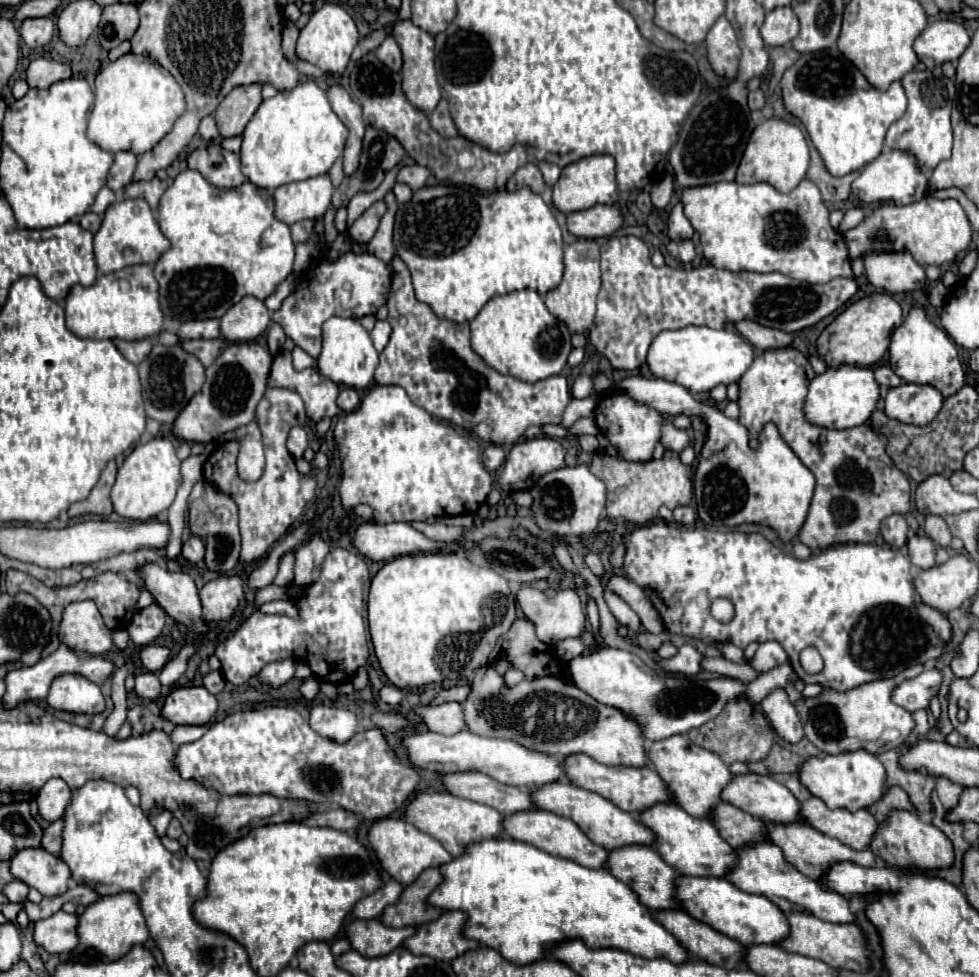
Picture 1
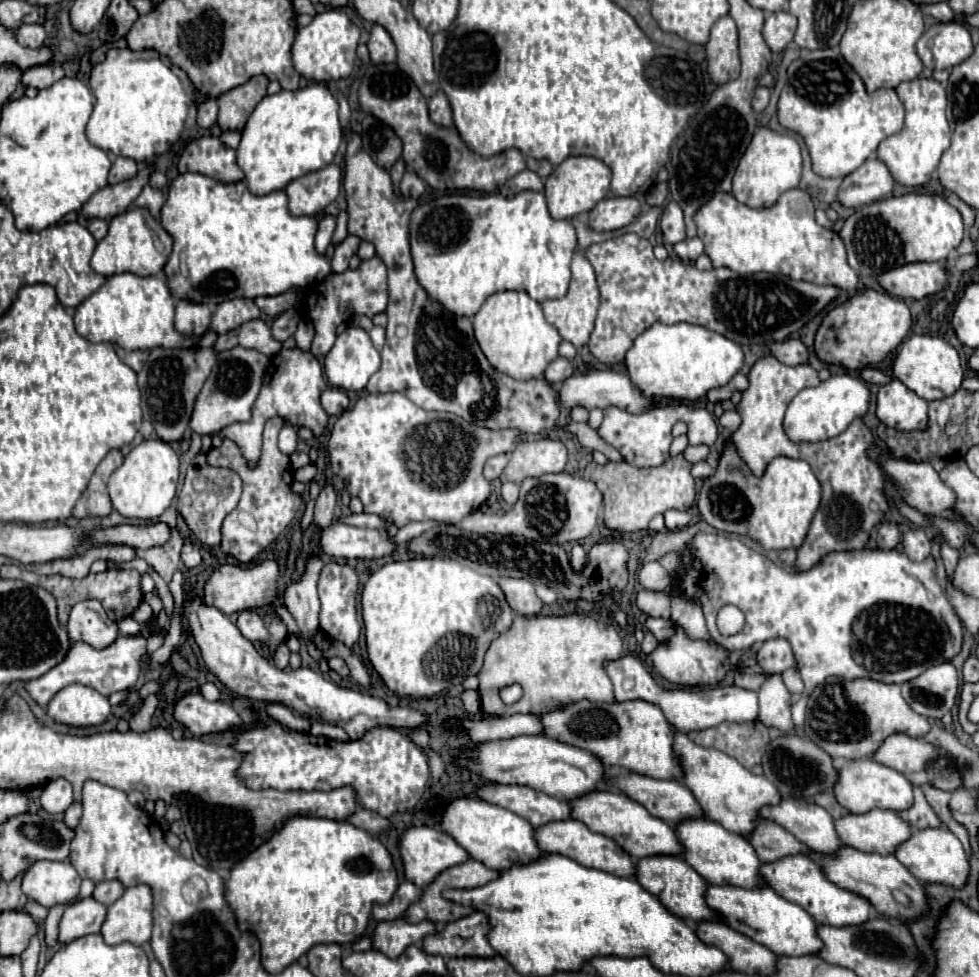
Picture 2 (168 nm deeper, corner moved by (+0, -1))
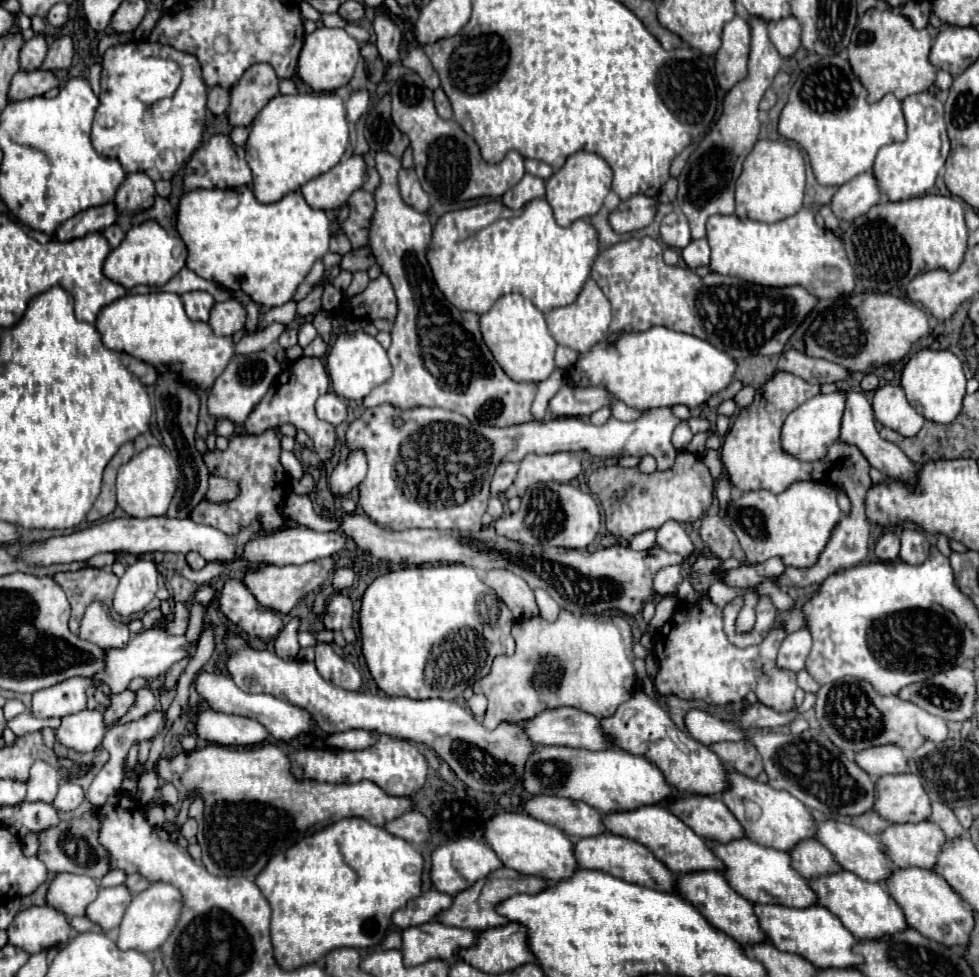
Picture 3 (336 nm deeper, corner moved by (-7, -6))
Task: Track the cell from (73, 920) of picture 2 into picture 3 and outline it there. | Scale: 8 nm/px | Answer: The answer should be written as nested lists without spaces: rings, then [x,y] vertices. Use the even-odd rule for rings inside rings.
[[[124,884],[114,888],[100,888],[98,898],[92,904],[88,904],[86,918],[92,920],[102,932],[110,932],[118,928],[130,900],[132,894]]]

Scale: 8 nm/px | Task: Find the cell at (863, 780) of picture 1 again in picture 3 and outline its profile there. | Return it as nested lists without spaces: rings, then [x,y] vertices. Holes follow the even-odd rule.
[[[884,774],[876,780],[876,808],[872,810],[888,822],[922,822],[930,816],[930,800],[916,776]]]

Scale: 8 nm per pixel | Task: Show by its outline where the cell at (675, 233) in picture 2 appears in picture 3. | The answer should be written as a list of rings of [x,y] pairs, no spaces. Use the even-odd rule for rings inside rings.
[[[680,210],[670,212],[660,226],[660,236],[664,240],[666,246],[682,250],[690,244],[692,236],[690,236],[690,228],[688,228],[688,220]]]

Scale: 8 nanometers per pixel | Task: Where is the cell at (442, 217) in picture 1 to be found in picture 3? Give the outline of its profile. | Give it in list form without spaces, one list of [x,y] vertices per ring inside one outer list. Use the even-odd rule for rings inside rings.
[[[534,198],[516,212],[506,208],[502,202],[492,200],[442,214],[432,230],[432,240],[428,244],[428,264],[440,292],[444,292],[446,300],[460,310],[484,314],[500,296],[518,292],[530,298],[542,312],[550,312],[576,300],[586,278],[590,276],[590,266],[598,250],[596,230],[584,220],[576,220],[568,228],[558,226],[552,206],[546,198]]]

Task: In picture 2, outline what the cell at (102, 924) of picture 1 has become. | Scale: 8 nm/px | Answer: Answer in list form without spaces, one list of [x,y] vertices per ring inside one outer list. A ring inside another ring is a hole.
[[[135,885],[109,905],[107,919],[101,927],[101,935],[107,945],[119,945],[129,941],[143,945],[151,939],[153,927],[153,893],[149,885]]]

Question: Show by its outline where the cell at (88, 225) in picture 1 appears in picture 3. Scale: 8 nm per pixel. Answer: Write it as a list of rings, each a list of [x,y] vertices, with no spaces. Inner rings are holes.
[[[114,224],[114,226],[106,228],[102,234],[104,234],[104,238],[108,240],[110,248],[116,248],[116,246],[122,242],[122,238],[124,238],[124,232],[122,232],[122,228],[120,228],[118,224]]]

